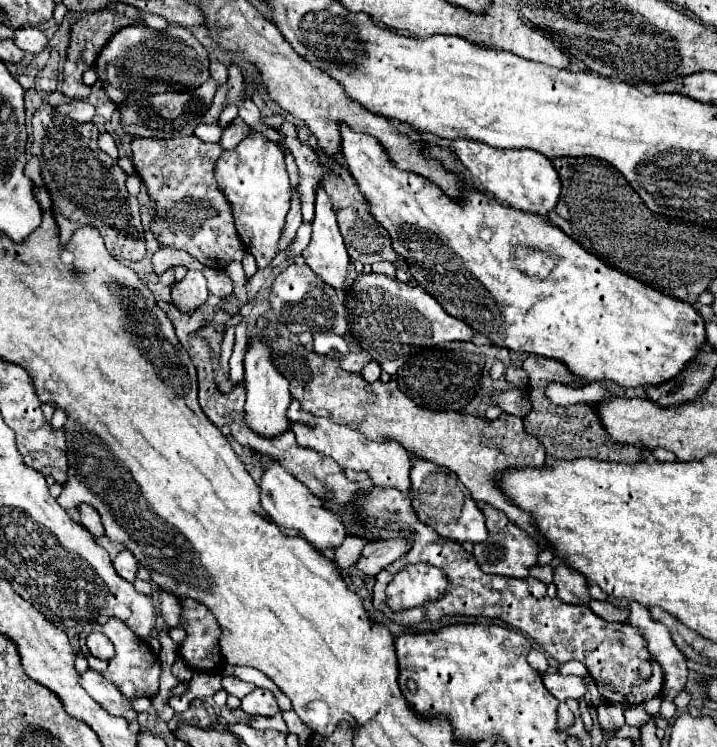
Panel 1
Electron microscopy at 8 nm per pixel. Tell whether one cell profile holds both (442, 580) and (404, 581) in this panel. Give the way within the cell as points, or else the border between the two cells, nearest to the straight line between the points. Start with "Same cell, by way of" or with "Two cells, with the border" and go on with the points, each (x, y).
Same cell, by way of (413, 590)

